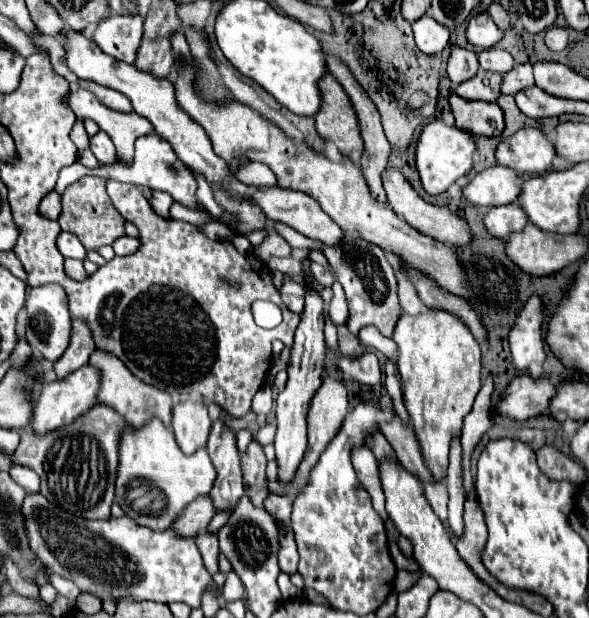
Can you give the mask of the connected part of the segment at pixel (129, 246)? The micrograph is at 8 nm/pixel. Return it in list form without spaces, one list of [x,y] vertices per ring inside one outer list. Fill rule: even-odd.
[[[123,236],[121,240],[113,242],[113,248],[115,248],[117,256],[129,256],[129,254],[137,252],[139,246],[141,246],[141,242],[137,238],[129,238],[129,236]]]

